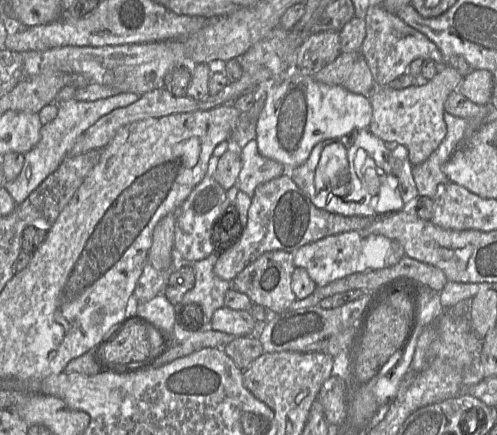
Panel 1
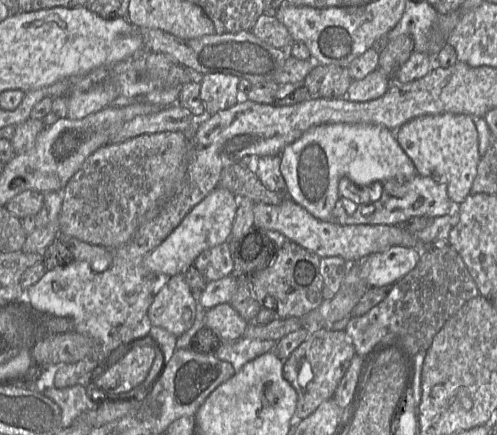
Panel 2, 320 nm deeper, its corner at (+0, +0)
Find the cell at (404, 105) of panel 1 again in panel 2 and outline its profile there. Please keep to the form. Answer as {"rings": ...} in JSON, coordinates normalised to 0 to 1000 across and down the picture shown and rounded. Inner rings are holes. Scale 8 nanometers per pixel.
{"rings":[[[913,260],[847,267],[811,285],[793,310],[805,338],[829,368],[843,405],[895,423],[907,464],[918,471],[940,455],[968,361],[954,271]]]}

